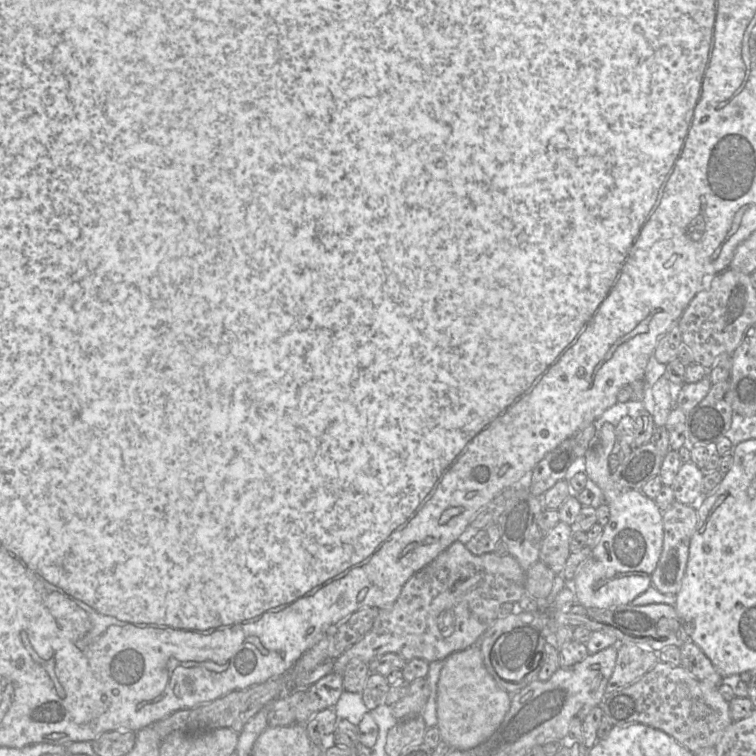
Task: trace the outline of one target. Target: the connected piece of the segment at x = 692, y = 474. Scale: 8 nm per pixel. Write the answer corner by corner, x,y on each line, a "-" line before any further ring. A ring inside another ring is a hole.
692,461
681,465
671,487
676,501
683,504
697,504
703,498
705,472

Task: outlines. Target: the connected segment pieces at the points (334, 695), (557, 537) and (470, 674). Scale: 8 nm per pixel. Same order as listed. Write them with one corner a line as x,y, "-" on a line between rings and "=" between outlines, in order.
332,672
320,678
306,689
294,723
306,724
319,711
335,706
343,690
343,675
=
564,522
558,524
543,536
539,560
546,564
555,575
562,574
570,555
570,537
573,528
=
473,645
469,648
466,648
461,651
456,651
452,654
450,654
444,661
443,661
443,667
440,673
438,685
437,685
437,727
440,731
441,739
445,743
447,743
452,749
454,750
469,750
472,749
485,741
487,741
492,734
497,730
497,728
502,723
506,713
508,712
511,705
511,694
506,692
504,689
502,689
494,680
493,676
487,671
482,653
481,648
479,645

